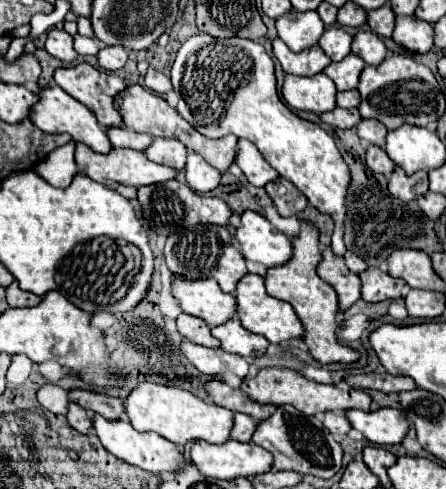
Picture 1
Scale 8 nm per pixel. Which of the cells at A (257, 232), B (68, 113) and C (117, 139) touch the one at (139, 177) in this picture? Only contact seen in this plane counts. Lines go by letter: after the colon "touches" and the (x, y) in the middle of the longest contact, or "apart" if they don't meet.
A: apart
B: touches (94, 150)
C: touches (130, 148)

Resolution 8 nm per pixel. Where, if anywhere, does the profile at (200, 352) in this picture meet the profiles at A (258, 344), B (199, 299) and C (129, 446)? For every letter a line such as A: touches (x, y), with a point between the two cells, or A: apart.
A: touches (233, 353)
B: apart
C: apart

